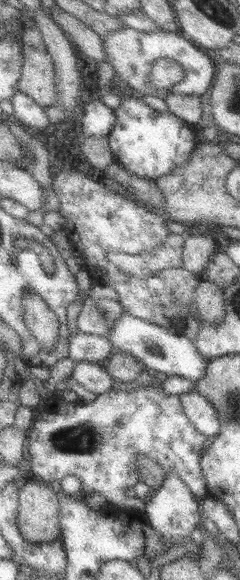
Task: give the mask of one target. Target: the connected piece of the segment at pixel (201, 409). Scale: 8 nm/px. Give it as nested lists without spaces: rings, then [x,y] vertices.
[[[197,391],[185,392],[180,396],[185,408],[184,412],[195,424],[199,433],[213,438],[221,434],[222,423],[219,421],[217,409],[209,403],[209,399]]]

